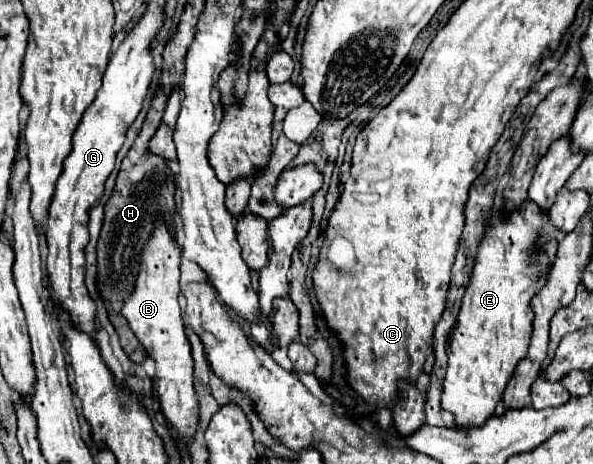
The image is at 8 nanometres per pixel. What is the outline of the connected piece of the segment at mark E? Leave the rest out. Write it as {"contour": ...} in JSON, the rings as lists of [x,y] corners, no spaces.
{"contour":[[[526,201],[526,207],[522,207],[522,211],[518,211],[518,215],[510,219],[510,223],[494,223],[494,219],[490,219],[478,249],[478,259],[472,271],[470,287],[466,287],[458,321],[450,339],[448,369],[446,369],[444,389],[440,399],[440,407],[454,415],[456,427],[460,429],[482,427],[494,415],[496,405],[500,403],[502,393],[506,389],[506,383],[514,373],[514,367],[518,365],[518,361],[526,359],[526,351],[532,335],[530,299],[546,285],[550,265],[556,259],[560,235],[562,235],[560,231],[554,231],[554,227],[550,227],[548,215],[546,215],[546,223],[538,219],[538,207],[534,207],[534,203],[530,201]]]}

